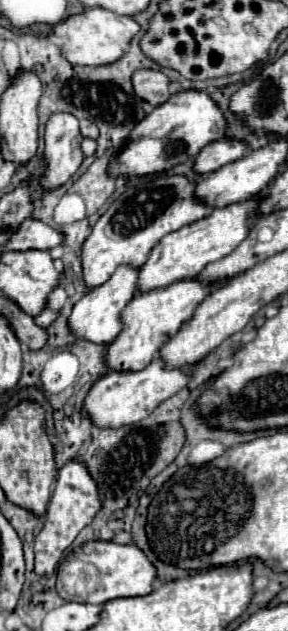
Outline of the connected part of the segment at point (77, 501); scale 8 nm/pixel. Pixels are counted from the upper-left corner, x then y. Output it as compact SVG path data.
M67 461L57 471L55 491L47 507L45 525L35 539L35 573L39 577L51 577L65 553L65 549L75 541L79 531L83 531L101 509L101 497L97 493L97 483L93 481L89 469L81 461Z

